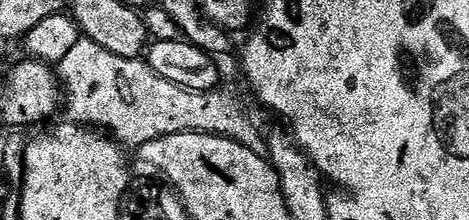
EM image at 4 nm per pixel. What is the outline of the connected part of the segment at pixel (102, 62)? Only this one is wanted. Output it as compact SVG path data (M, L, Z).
M80 39L76 47L64 55L56 72L64 90L64 109L70 112L69 120L105 131L123 147L140 147L168 135L207 133L232 139L261 157L270 156L263 130L254 126L253 119L230 93L194 93L168 79L160 79L145 60L112 55L112 51L104 51L100 43L85 39Z

